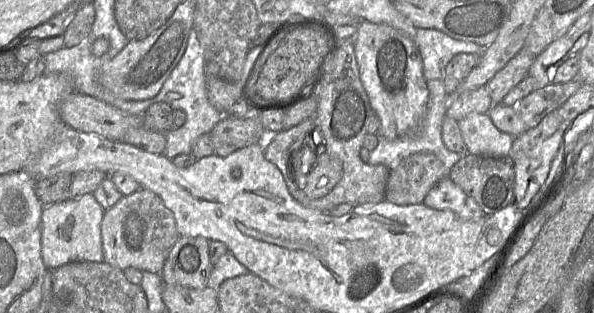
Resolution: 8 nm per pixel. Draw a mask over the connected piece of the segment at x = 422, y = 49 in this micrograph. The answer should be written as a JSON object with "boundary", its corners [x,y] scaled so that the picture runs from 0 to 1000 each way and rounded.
{"boundary":[[[700,89],[697,134],[712,198],[712,243],[717,259],[747,249],[747,230],[759,188],[776,169],[811,173],[815,153],[793,134],[773,131],[749,105],[719,89]]]}

